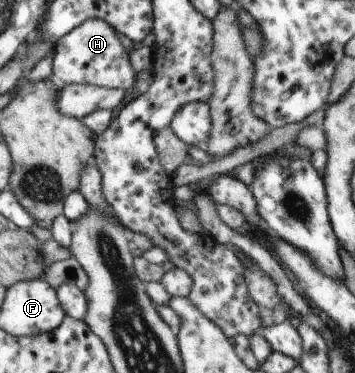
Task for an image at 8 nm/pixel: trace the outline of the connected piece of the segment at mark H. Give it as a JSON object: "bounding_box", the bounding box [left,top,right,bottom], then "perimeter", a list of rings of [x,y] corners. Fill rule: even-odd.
{"bounding_box":[52,18,137,90],"perimeter":[[[102,18],[87,20],[58,39],[52,68],[52,78],[61,86],[84,83],[126,90],[136,83],[137,74],[130,64],[130,52],[122,45],[120,34]]]}

